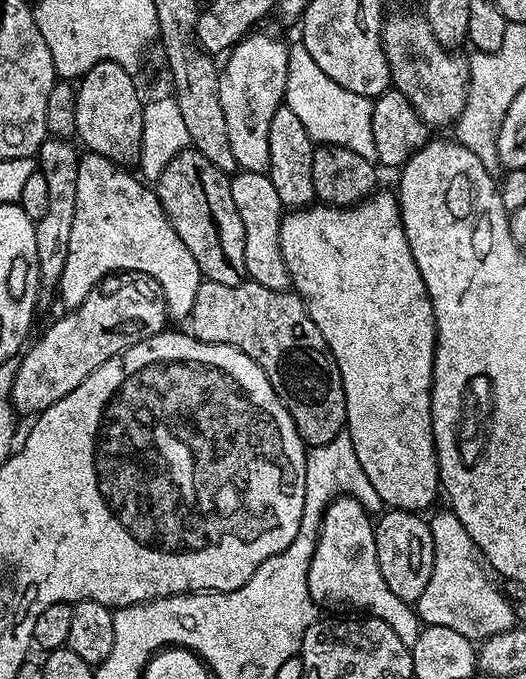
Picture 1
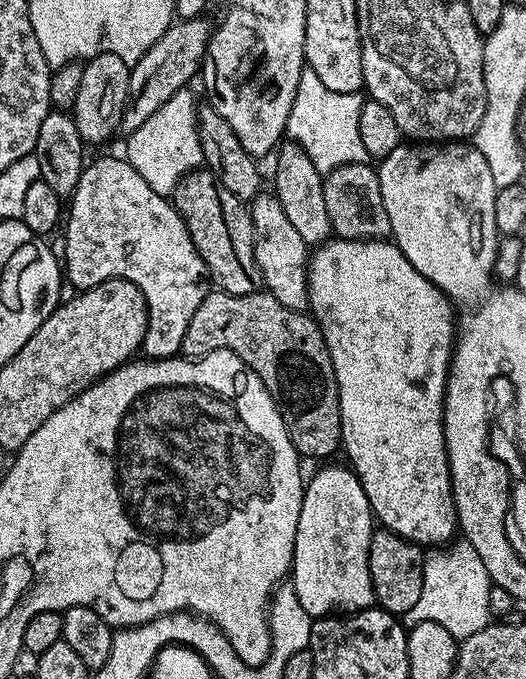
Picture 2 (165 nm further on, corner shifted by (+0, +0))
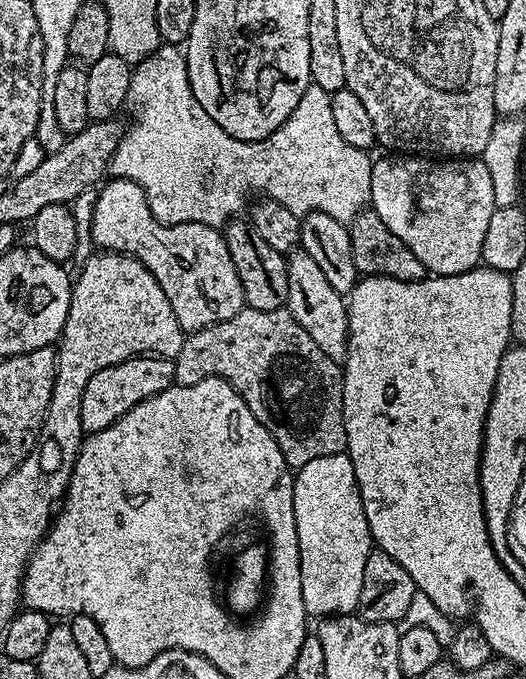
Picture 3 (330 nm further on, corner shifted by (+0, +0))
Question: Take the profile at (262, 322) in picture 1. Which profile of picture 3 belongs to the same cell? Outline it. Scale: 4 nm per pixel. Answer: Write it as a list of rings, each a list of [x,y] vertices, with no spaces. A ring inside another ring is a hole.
[[[245,306],[233,317],[219,320],[216,324],[185,335],[182,350],[178,350],[174,359],[175,383],[193,384],[211,376],[221,376],[224,380],[231,381],[240,397],[250,406],[250,410],[270,421],[272,437],[278,442],[289,468],[295,470],[306,466],[306,462],[314,462],[314,458],[326,458],[326,454],[338,454],[347,449],[344,377],[341,365],[330,359],[318,346],[318,342],[314,342],[314,338],[310,338],[310,334],[302,330],[302,326],[287,307],[258,310]]]

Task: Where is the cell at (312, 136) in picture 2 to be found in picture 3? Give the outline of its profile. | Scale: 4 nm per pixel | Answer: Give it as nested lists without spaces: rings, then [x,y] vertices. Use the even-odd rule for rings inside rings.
[[[160,46],[151,56],[135,65],[134,76],[137,81],[156,76],[150,88],[154,106],[150,110],[143,110],[148,121],[138,120],[129,134],[127,131],[121,139],[120,150],[114,157],[114,168],[120,171],[117,173],[121,177],[140,181],[148,196],[148,205],[161,224],[198,222],[223,225],[226,217],[232,214],[227,212],[239,206],[244,183],[253,184],[256,188],[268,188],[267,195],[271,199],[282,202],[282,206],[297,214],[308,209],[319,210],[345,222],[350,222],[371,201],[373,157],[368,157],[369,153],[363,148],[350,146],[350,142],[342,138],[334,122],[332,93],[322,90],[322,86],[309,84],[284,125],[265,140],[249,143],[248,152],[244,152],[245,141],[235,140],[226,134],[226,130],[222,130],[222,126],[218,126],[218,122],[214,122],[214,118],[210,118],[210,114],[198,106],[198,98],[194,98],[188,81],[188,61],[179,47]]]

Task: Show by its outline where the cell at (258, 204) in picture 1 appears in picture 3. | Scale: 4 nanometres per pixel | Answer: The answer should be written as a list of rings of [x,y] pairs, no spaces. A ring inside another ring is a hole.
[[[292,250],[286,256],[288,262],[288,303],[286,305],[289,312],[318,342],[321,350],[327,354],[330,359],[340,362],[344,358],[344,350],[348,347],[348,311],[346,309],[345,297],[334,286],[330,286],[326,274],[318,267],[318,262],[310,258],[302,250]]]

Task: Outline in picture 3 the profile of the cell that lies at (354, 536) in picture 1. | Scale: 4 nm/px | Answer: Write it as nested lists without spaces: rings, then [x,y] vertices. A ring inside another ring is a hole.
[[[347,451],[326,454],[326,458],[314,458],[314,462],[306,462],[306,466],[295,469],[292,493],[302,566],[304,608],[312,618],[347,616],[355,613],[360,607],[362,573],[366,570],[366,558],[374,551],[374,541],[370,534],[370,526],[366,522],[366,510],[354,474],[354,462],[350,462]]]

